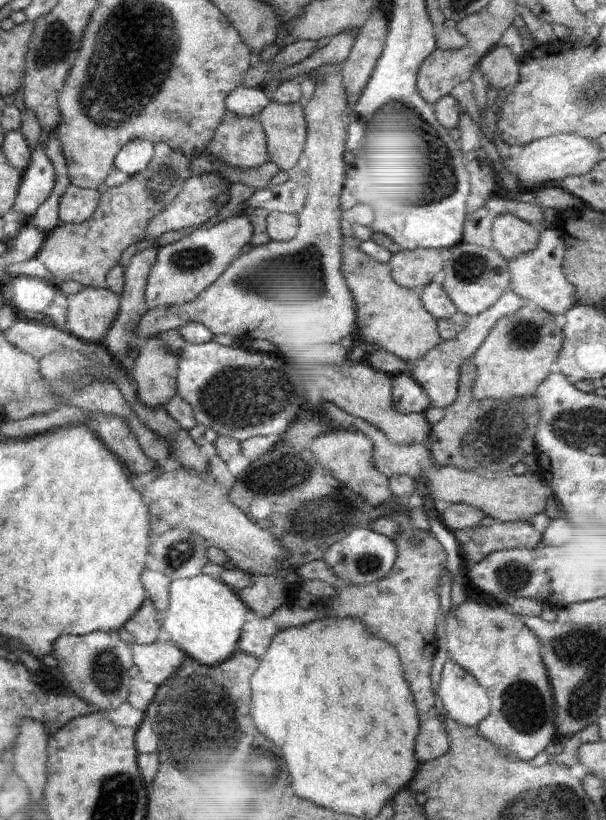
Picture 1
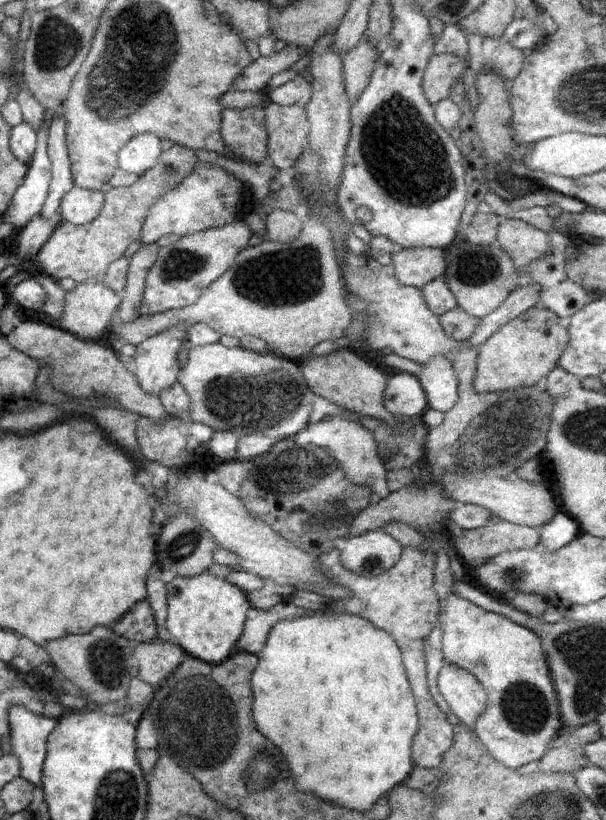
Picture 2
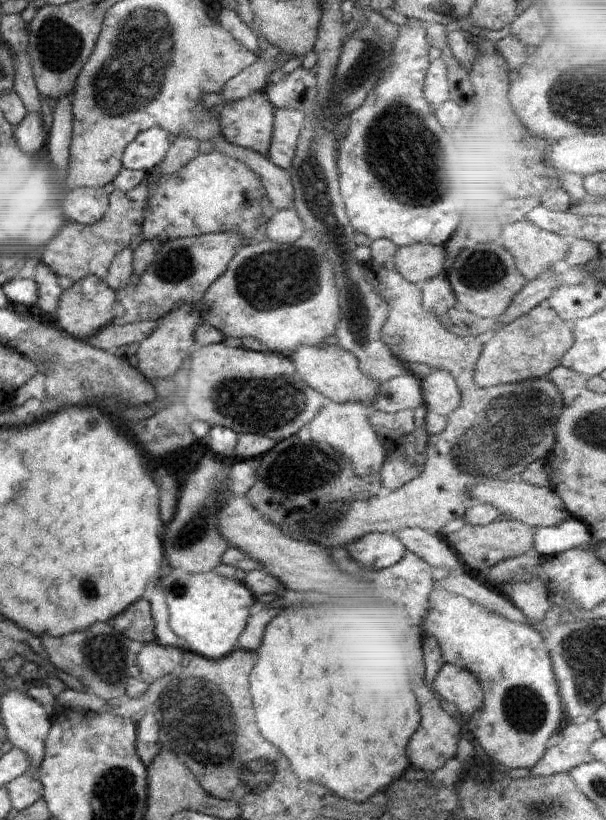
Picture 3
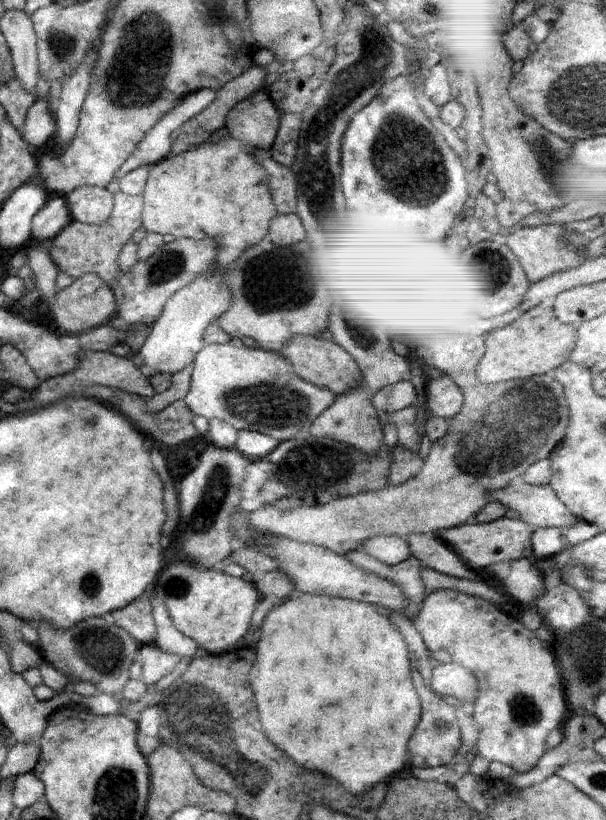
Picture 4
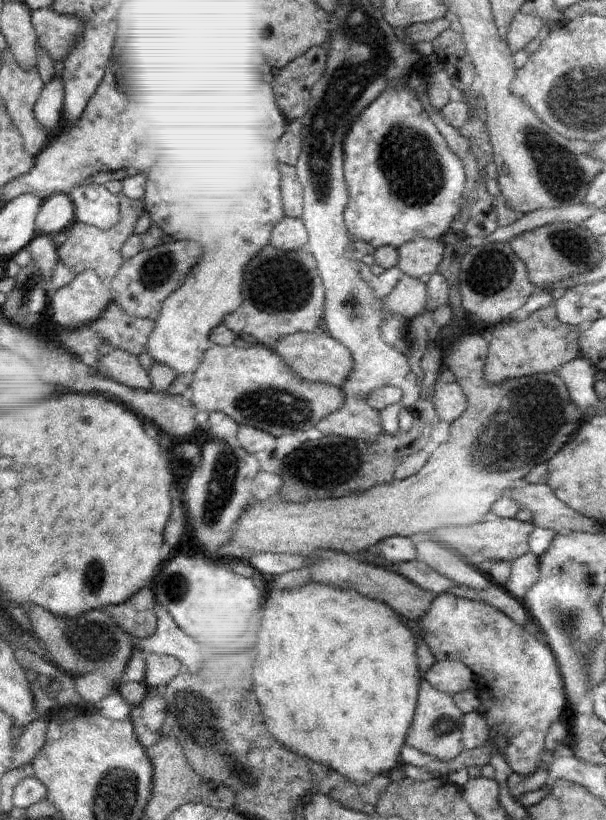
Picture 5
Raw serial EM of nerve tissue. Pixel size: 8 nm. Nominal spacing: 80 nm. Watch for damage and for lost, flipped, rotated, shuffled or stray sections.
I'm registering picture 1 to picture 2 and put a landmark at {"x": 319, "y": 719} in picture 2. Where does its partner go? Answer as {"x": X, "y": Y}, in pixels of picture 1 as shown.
{"x": 319, "y": 719}

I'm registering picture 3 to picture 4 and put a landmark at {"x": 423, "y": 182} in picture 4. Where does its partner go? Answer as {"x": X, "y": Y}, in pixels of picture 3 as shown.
{"x": 423, "y": 182}

